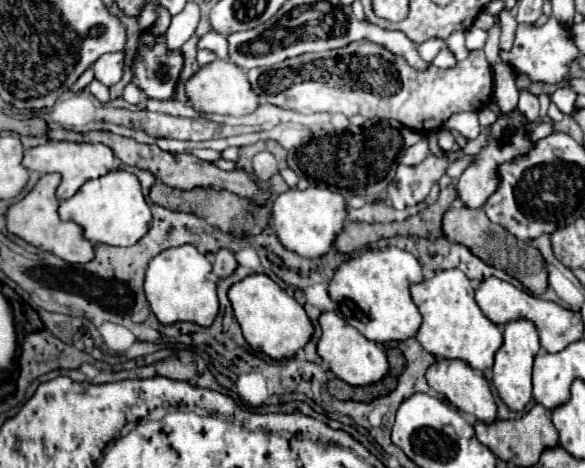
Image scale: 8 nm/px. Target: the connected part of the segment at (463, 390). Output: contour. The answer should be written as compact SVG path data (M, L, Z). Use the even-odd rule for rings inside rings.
M439 359L435 365L429 367L427 383L435 393L443 395L461 413L473 415L477 421L483 421L483 423L493 423L497 419L497 405L489 391L487 381L479 371L473 371L467 363L457 359Z

